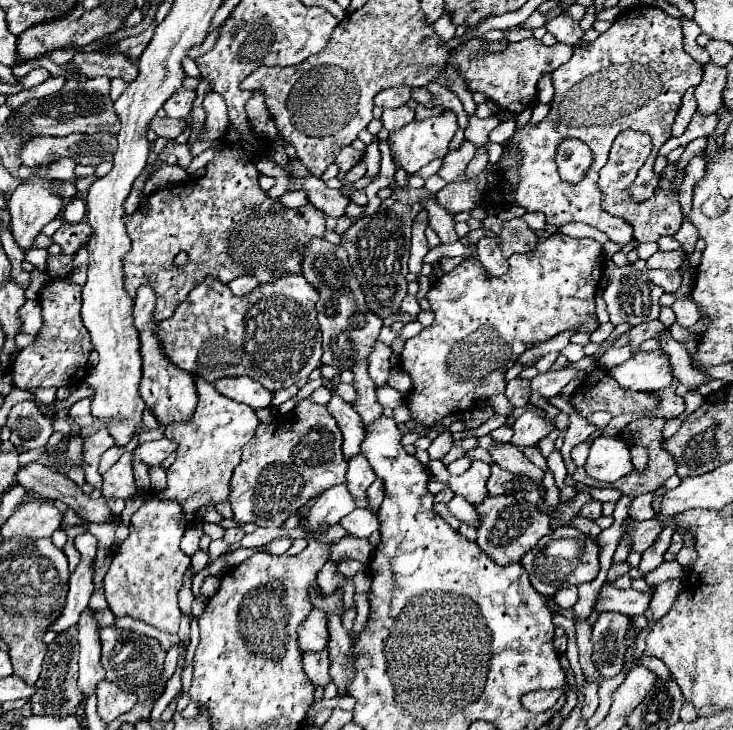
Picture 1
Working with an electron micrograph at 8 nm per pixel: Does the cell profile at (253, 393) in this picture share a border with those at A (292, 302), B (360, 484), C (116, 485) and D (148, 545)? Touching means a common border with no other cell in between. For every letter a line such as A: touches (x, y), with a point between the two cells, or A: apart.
A: touches (246, 376)
B: apart
C: apart
D: touches (232, 399)

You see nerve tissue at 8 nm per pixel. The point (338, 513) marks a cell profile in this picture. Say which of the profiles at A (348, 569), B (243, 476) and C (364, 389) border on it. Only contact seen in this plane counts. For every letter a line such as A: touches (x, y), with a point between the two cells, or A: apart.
A: apart
B: touches (332, 487)
C: apart

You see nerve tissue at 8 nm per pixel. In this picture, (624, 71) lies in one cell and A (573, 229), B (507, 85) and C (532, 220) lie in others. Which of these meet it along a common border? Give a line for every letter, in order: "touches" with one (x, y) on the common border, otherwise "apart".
A: touches (589, 225)
B: touches (565, 62)
C: touches (540, 212)

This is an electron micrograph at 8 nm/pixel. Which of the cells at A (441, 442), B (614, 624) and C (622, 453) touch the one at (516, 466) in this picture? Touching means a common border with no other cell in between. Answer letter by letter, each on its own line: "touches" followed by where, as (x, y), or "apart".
A: apart
B: apart
C: apart

